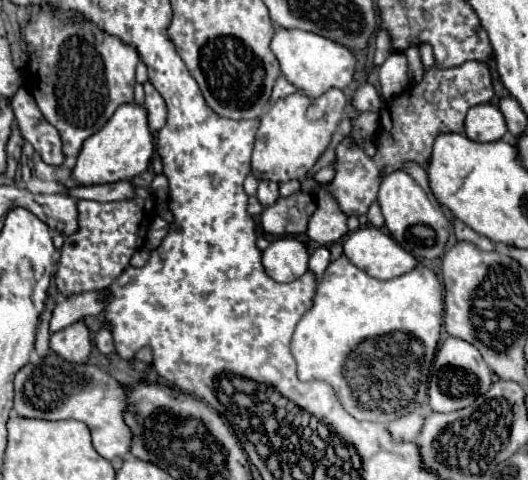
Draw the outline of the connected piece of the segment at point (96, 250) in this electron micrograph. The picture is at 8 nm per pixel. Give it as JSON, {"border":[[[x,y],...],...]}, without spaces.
{"border":[[[142,197],[130,201],[98,203],[80,199],[78,201],[78,233],[66,237],[60,251],[62,259],[56,271],[56,285],[64,297],[78,295],[92,289],[108,289],[112,281],[130,265],[130,257],[144,245],[146,223]]]}

